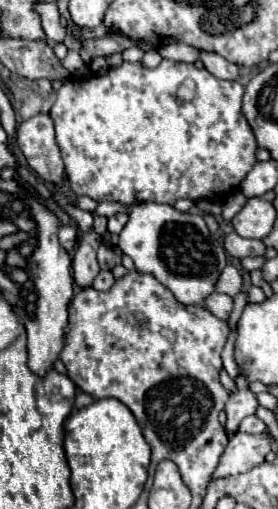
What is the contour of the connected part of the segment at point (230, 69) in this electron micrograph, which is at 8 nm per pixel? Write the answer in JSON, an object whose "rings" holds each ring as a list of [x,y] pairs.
{"rings":[[[201,51],[201,61],[205,65],[205,69],[219,77],[219,79],[227,79],[227,81],[235,81],[239,77],[239,67],[235,63],[229,63],[227,59],[223,59],[221,55],[217,53],[207,53],[207,51]]]}

